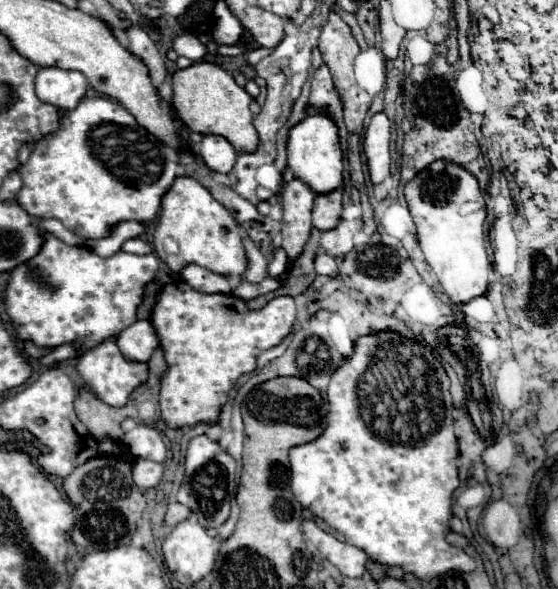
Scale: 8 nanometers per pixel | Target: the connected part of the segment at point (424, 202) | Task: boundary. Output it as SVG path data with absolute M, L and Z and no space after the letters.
M433 161L405 185L405 199L409 205L411 217L417 225L417 237L419 237L419 245L423 249L425 261L437 275L437 281L443 285L443 291L449 295L449 299L461 305L471 301L477 295L483 295L489 285L491 263L487 257L485 237L483 237L483 223L487 213L485 213L485 201L477 179L465 167L453 161Z

